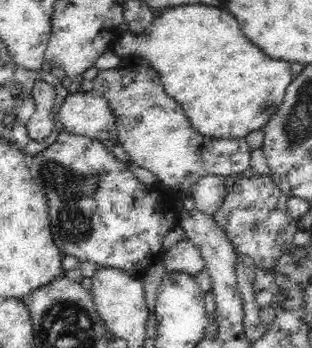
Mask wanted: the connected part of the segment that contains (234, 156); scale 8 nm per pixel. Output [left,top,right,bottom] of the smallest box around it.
[92,65,253,197]

